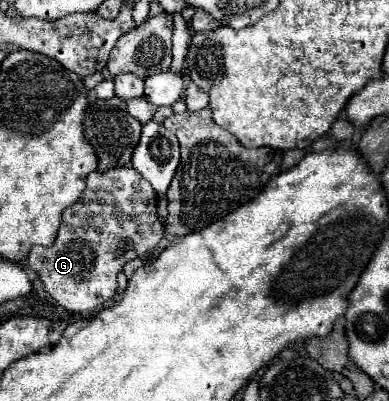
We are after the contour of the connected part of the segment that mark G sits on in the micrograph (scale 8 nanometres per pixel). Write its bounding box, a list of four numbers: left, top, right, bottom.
[26,167,164,313]

